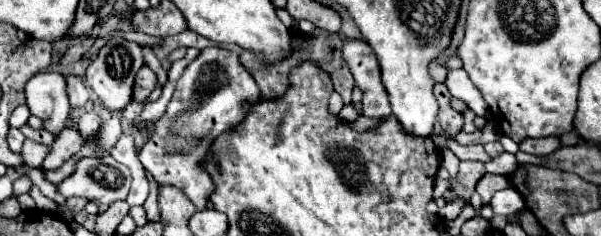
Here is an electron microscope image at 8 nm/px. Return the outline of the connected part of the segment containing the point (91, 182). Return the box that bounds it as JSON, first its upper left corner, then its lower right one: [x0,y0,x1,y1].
[57,155,129,205]

